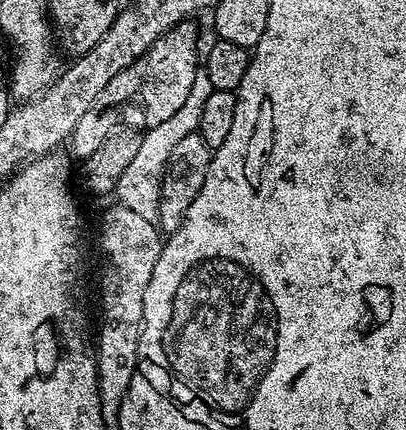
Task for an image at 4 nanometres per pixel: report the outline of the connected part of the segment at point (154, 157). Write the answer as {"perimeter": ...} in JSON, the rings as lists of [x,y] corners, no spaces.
{"perimeter":[[[199,69],[196,73],[196,81],[192,81],[192,90],[188,92],[184,105],[180,105],[180,109],[176,109],[176,113],[172,113],[172,117],[168,117],[168,121],[160,121],[160,125],[149,128],[143,134],[139,151],[124,169],[120,181],[114,186],[117,202],[132,209],[139,217],[144,217],[144,221],[152,221],[157,224],[160,213],[162,178],[166,172],[168,157],[172,157],[172,149],[182,138],[197,132],[200,113],[204,110],[204,101],[208,101],[208,97],[214,90],[213,85],[208,81],[205,70]]]}

